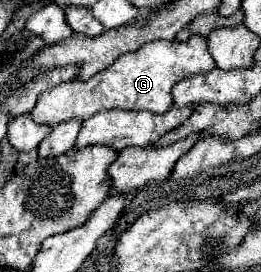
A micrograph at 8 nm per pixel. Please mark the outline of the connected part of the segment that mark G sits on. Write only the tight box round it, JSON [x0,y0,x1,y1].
[31,35,215,125]

